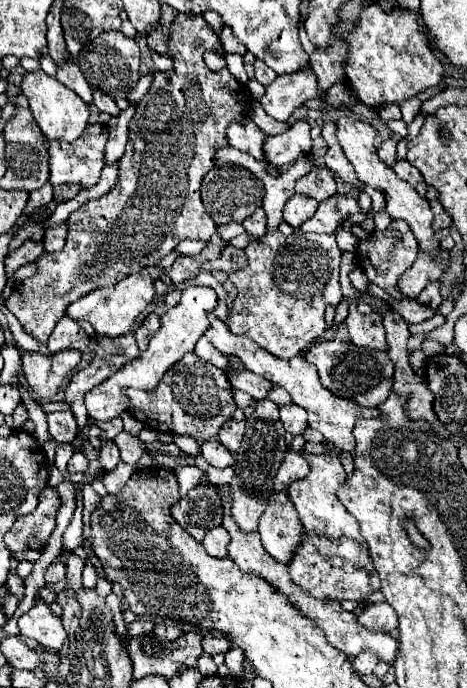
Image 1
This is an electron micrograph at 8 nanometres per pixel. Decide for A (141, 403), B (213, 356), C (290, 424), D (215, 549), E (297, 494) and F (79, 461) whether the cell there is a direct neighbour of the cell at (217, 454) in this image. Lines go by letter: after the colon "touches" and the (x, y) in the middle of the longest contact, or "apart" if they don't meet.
A: touches (208, 440)
B: apart
C: apart
D: apart
E: apart
F: apart

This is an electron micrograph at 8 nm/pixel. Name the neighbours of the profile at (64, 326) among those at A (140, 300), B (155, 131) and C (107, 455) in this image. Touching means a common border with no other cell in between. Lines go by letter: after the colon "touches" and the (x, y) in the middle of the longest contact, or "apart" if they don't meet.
A: touches (71, 317)
B: touches (53, 327)
C: apart

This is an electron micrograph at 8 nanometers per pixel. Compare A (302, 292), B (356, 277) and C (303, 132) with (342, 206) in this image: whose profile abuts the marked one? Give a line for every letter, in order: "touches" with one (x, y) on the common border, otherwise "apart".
A: touches (316, 232)
B: apart
C: apart

